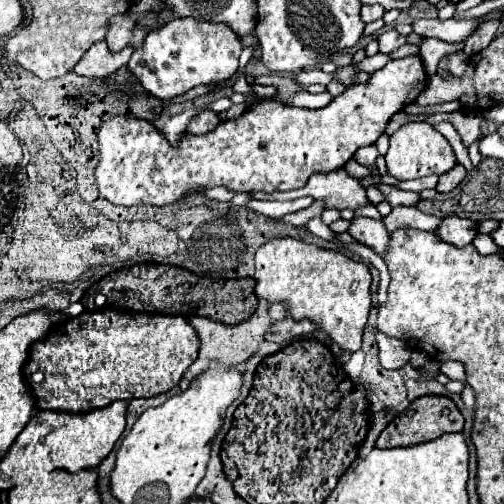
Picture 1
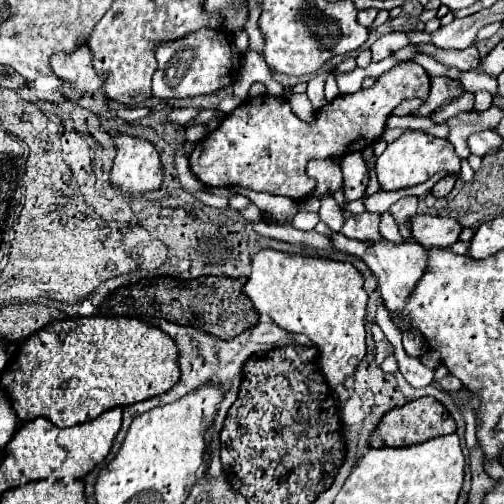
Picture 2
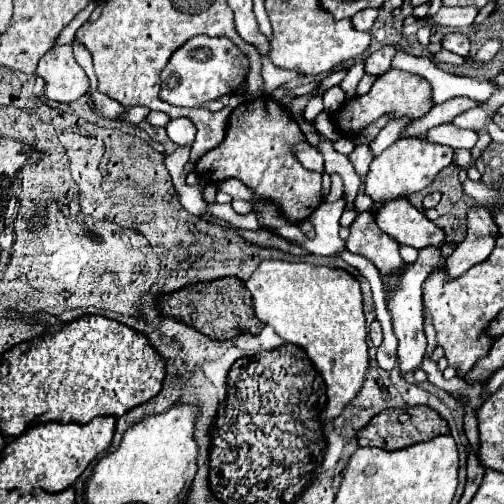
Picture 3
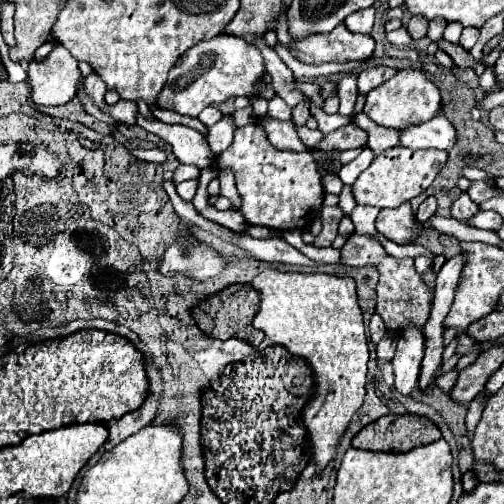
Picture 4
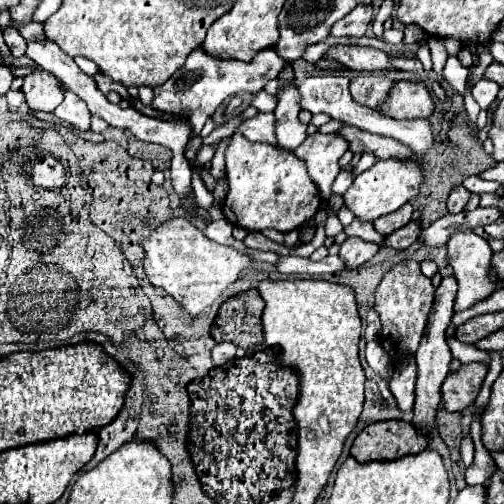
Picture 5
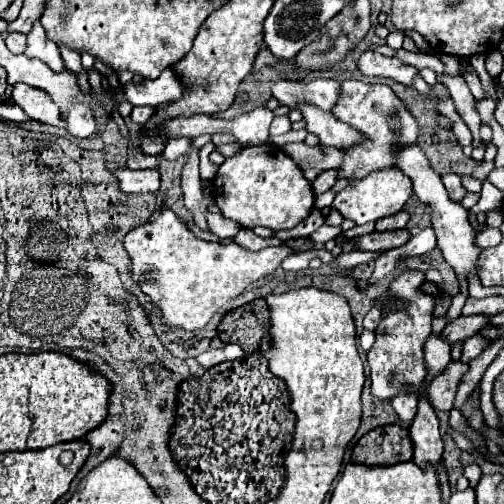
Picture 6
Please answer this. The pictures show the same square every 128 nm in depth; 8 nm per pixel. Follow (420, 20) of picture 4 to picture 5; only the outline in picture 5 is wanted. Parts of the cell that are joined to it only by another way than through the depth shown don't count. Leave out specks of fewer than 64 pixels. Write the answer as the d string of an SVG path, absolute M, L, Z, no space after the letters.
M408 24L406 28L404 28L404 44L414 44L414 42L426 42L426 40L430 40L432 36L430 34L426 34L420 26L416 26L416 24Z

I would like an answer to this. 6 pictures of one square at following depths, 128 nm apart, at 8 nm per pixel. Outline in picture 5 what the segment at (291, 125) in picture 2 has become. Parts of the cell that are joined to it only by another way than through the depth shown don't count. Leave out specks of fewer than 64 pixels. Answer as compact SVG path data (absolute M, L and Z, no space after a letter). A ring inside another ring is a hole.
M400 80L388 92L386 104L380 104L380 114L388 118L428 118L434 112L434 98L424 82ZM232 134L226 148L226 176L230 190L226 194L222 212L224 216L248 232L260 232L274 228L278 232L290 232L312 220L320 208L320 190L306 172L304 160L294 152L278 146L250 142L240 134Z

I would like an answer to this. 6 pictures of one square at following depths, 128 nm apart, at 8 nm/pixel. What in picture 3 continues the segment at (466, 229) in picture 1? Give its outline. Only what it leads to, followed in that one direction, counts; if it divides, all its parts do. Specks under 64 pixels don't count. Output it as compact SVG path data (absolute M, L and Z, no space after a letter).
M392 200L376 210L376 224L380 230L396 238L400 244L412 248L440 246L446 238L444 230L416 210L408 200Z

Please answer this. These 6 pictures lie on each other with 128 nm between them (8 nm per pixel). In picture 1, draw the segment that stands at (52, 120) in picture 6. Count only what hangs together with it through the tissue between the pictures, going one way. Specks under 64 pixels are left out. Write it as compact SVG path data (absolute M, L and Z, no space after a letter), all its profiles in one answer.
M106 40L92 44L92 48L80 58L80 62L74 66L74 72L80 76L110 76L114 74L120 66L128 64L134 48L128 46L120 52L112 52L106 44Z

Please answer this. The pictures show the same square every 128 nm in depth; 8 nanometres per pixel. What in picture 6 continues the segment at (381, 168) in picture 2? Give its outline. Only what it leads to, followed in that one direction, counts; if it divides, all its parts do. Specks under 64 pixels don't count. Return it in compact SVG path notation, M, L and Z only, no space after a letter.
M386 168L380 172L370 172L366 178L352 180L342 192L336 194L332 208L336 208L344 218L354 220L356 224L366 224L400 212L410 196L412 196L412 180L408 180L398 168Z

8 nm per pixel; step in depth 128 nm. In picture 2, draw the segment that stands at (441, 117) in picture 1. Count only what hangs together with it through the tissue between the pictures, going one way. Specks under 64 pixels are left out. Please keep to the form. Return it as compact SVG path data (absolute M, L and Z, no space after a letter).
M492 106L486 112L460 112L456 116L452 116L450 120L446 120L446 124L450 126L450 142L456 148L456 154L460 158L468 158L470 156L470 148L468 148L468 136L470 132L484 132L484 130L494 130L496 124L502 120L502 110L498 106Z

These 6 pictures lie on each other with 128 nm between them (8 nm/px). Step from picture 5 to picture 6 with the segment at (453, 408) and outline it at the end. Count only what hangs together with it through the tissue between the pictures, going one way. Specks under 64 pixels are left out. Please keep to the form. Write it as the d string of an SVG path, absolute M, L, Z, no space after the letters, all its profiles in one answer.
M450 362L448 368L428 384L428 398L432 400L432 406L436 410L452 410L458 384L462 382L462 376L468 372L468 368L470 366L464 362Z

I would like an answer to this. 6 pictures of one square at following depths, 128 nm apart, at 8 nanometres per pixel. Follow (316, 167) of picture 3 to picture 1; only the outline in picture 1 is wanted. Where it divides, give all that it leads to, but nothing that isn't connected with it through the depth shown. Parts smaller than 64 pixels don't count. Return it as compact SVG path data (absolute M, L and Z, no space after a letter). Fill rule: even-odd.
M344 168L328 172L328 174L314 174L308 184L300 190L287 192L274 192L266 194L264 192L250 192L252 198L257 200L292 201L300 196L312 196L316 200L324 200L326 208L336 208L336 210L356 210L362 206L370 206L372 202L366 196L366 190L360 186L358 180L350 178ZM218 187L206 190L205 194L213 200L217 200L219 202L227 202L230 201L236 193L229 191L224 187Z

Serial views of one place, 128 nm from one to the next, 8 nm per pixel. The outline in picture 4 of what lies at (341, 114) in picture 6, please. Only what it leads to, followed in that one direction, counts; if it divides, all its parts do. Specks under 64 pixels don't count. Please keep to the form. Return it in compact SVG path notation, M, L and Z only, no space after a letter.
M372 66L372 68L366 68L358 74L358 90L362 94L368 94L372 88L380 86L382 82L386 82L388 78L392 78L396 74L396 68L390 68L390 66Z

